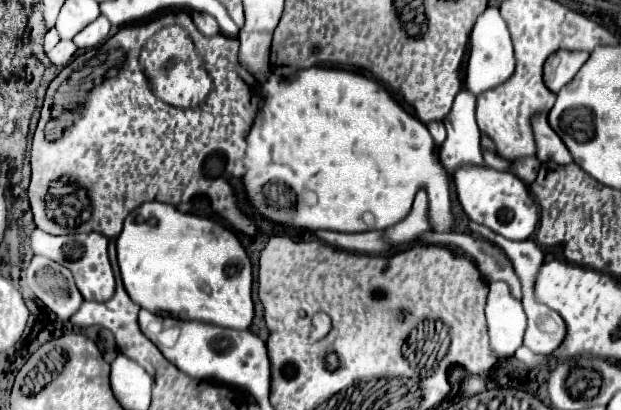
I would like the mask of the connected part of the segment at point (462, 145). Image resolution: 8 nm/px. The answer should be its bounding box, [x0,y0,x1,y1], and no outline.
[440,89,484,175]

